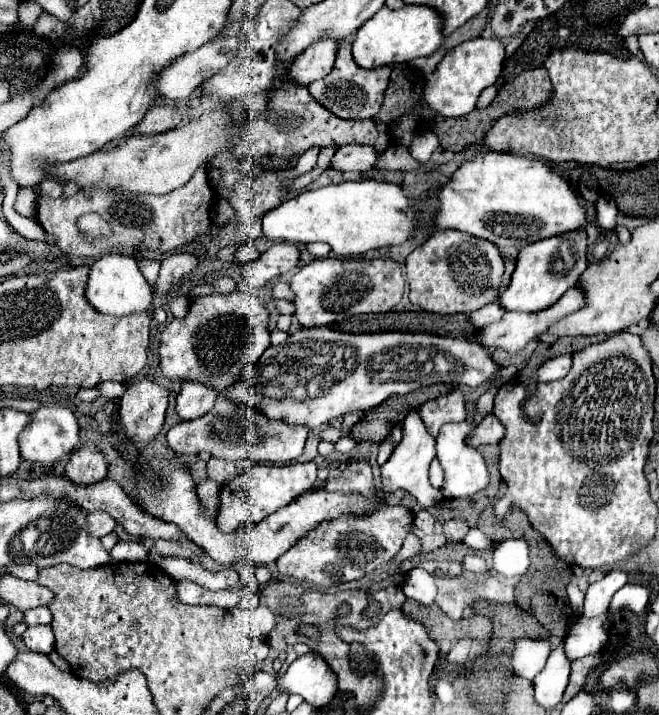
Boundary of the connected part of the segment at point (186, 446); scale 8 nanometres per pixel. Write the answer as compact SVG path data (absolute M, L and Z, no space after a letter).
M217 400L209 414L175 424L167 432L167 442L177 454L199 454L209 452L211 456L225 460L257 460L257 462L291 462L299 458L307 440L305 428L287 428L285 424L269 424L255 412L255 408L237 406L225 400Z

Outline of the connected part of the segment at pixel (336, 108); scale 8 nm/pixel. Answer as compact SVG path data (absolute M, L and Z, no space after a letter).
M341 42L333 72L321 80L311 82L307 88L309 88L309 94L335 116L345 118L345 120L365 120L365 118L373 118L379 112L381 102L383 102L383 92L389 84L389 74L391 74L389 66L379 66L379 68L369 68L369 70L361 68L353 60L351 44Z

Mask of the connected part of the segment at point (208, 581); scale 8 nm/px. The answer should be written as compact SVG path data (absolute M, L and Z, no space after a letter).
M203 568L203 572L197 576L197 584L205 586L211 592L231 588L237 580L239 580L239 576L237 576L237 572L233 568L225 568L225 570L219 570L219 572L207 572Z

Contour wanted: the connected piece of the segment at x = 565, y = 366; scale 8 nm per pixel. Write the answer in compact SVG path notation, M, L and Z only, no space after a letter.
M569 354L555 356L555 358L547 360L547 362L537 370L537 382L561 380L561 378L567 376L569 368L571 368L571 356L569 356Z

